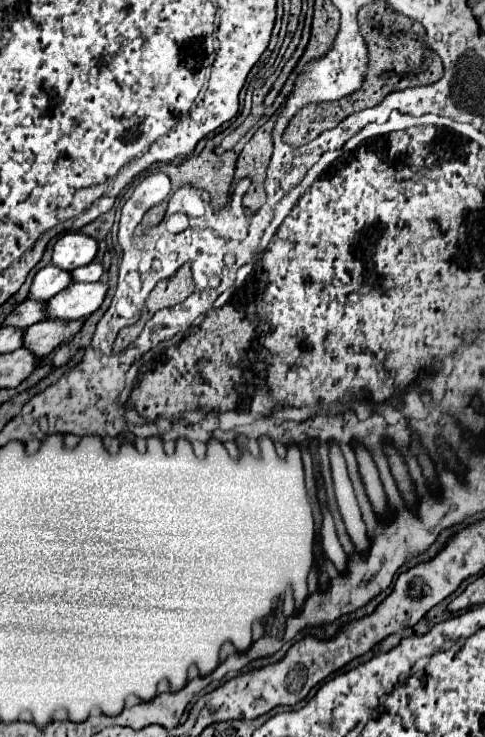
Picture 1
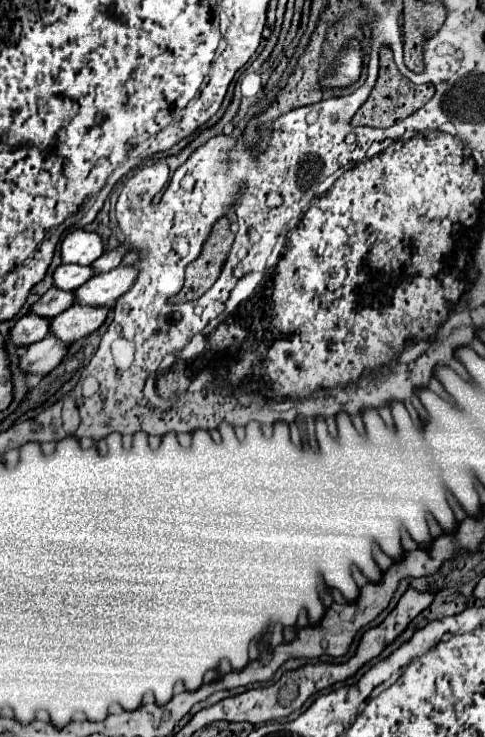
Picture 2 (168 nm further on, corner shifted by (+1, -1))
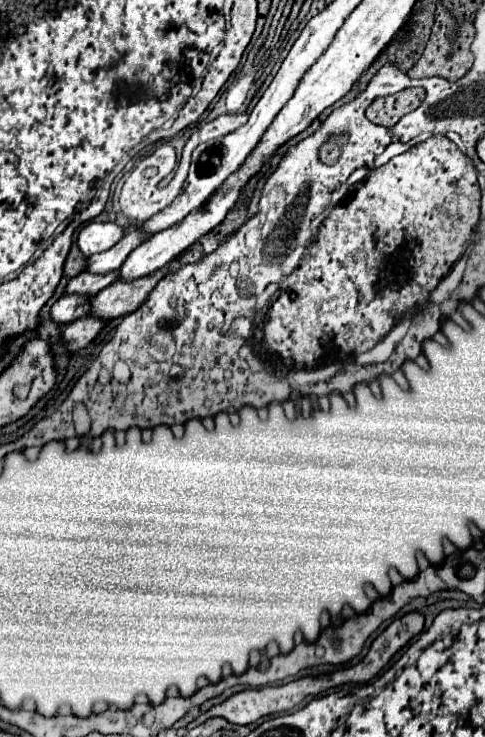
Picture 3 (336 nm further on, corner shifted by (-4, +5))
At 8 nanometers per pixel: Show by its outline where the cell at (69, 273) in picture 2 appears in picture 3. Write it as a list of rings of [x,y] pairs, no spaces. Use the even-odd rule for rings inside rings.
[[[133,231],[133,233],[127,233],[127,235],[125,235],[117,245],[113,245],[111,249],[87,257],[85,271],[87,271],[87,273],[93,273],[93,275],[105,275],[105,273],[109,273],[109,271],[119,269],[119,265],[127,259],[127,255],[131,253],[131,249],[135,249],[139,243],[143,243],[143,241],[139,241],[139,237],[135,237],[135,231]]]

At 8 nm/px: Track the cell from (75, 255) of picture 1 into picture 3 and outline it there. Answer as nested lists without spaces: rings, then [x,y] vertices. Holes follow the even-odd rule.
[[[91,221],[79,231],[77,245],[85,257],[91,257],[95,253],[111,249],[121,237],[123,237],[123,231],[119,225],[115,225],[111,221],[109,223]]]

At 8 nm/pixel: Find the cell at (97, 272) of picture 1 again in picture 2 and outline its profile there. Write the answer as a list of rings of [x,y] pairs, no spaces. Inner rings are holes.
[[[118,245],[116,249],[112,249],[112,251],[106,251],[100,259],[96,259],[94,263],[92,263],[92,267],[96,269],[96,273],[104,273],[104,271],[110,271],[110,269],[114,269],[114,267],[118,267],[120,263],[122,263],[122,257],[126,255],[130,251],[130,247],[128,245]]]

